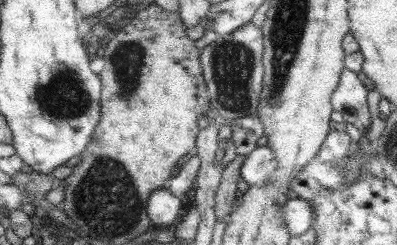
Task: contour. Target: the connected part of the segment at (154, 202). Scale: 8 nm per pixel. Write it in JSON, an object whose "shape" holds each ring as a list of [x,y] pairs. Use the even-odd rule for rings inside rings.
{"shape":[[[167,186],[153,190],[147,198],[145,213],[155,228],[172,228],[177,224],[179,211],[181,211],[181,201],[167,190]]]}

